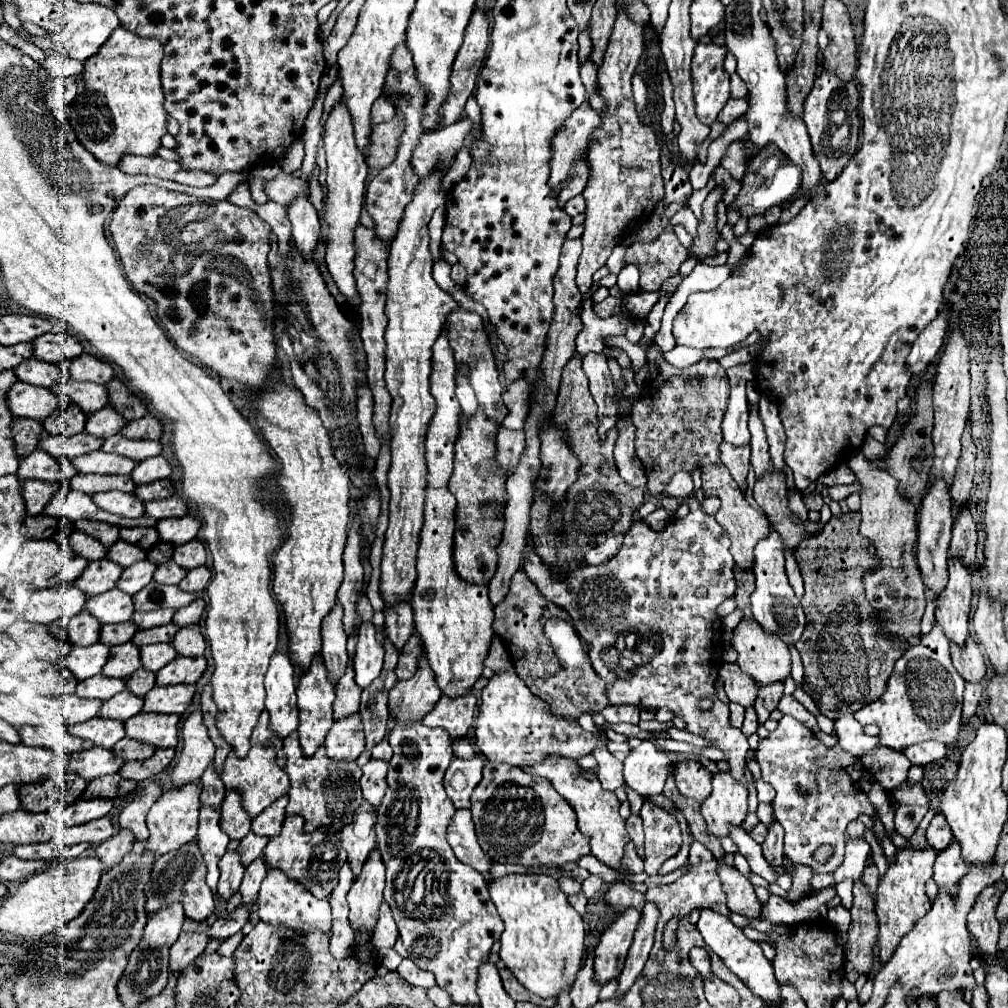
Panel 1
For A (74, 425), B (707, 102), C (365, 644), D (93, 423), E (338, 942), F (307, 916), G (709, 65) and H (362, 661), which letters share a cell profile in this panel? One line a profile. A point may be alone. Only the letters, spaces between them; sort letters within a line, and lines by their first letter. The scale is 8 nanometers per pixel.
A
B G
C H
D
E
F

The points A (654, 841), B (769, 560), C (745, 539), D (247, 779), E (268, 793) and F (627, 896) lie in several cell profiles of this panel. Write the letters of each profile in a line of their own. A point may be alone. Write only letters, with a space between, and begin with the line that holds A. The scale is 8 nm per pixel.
A
B
C
D E
F

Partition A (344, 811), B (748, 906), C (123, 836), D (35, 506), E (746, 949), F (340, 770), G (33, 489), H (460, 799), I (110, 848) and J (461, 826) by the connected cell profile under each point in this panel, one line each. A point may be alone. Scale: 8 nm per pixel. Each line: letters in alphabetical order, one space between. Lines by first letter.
A F
B
C I
D G
E
H
J

